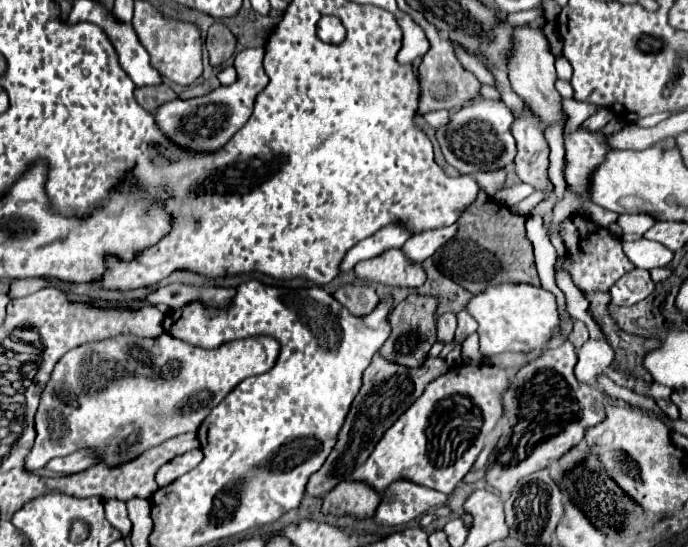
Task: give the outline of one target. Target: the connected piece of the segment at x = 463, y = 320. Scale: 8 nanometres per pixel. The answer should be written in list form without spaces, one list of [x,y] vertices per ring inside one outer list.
[[[468,310],[458,312],[458,328],[456,328],[456,338],[458,338],[458,342],[462,342],[468,334],[476,332],[476,328],[478,328],[478,322],[468,314]]]

